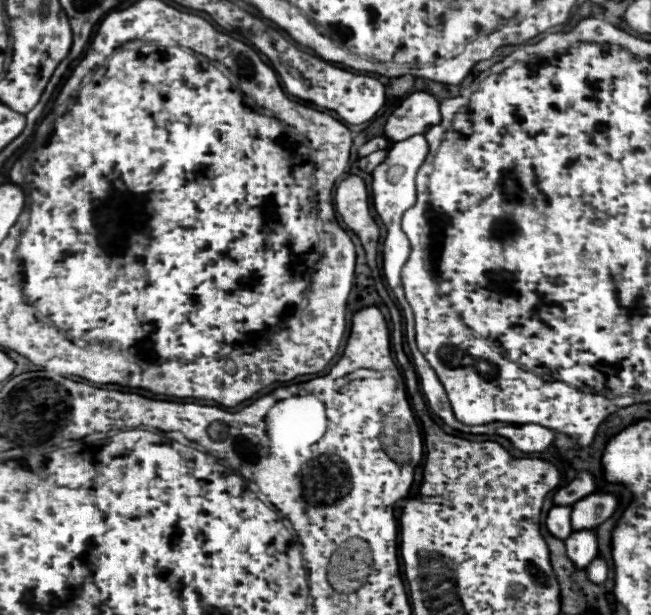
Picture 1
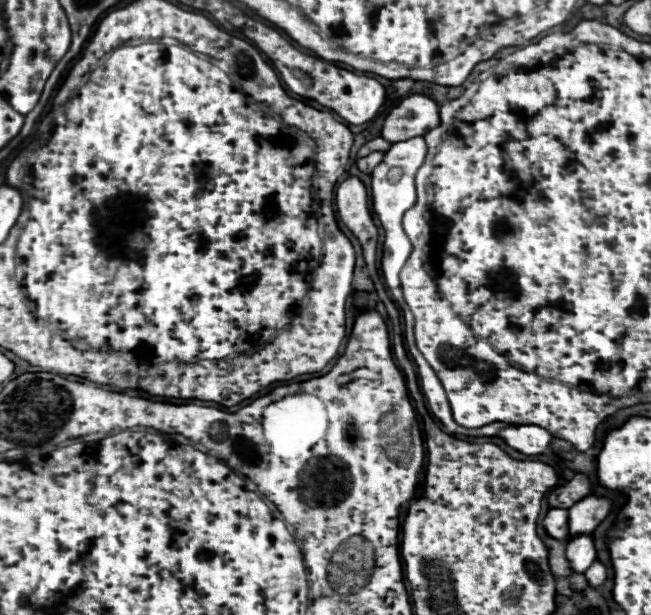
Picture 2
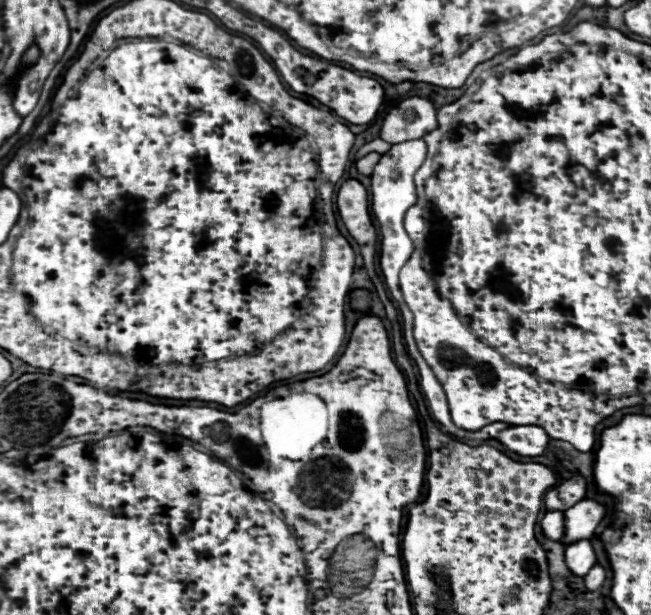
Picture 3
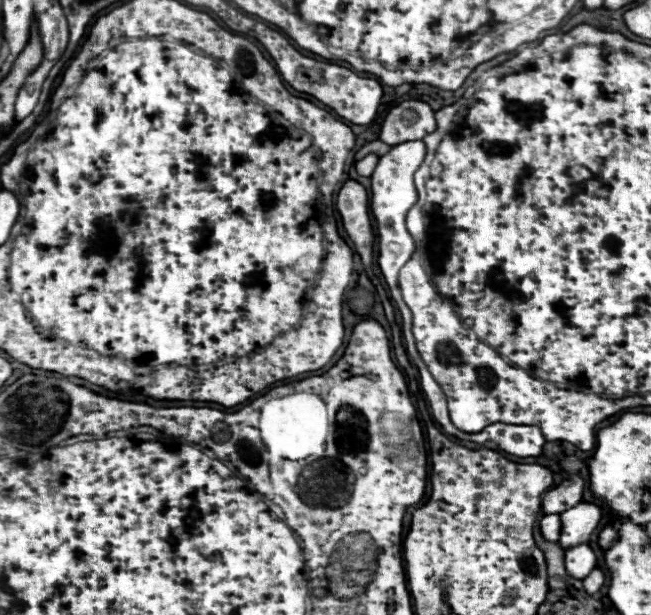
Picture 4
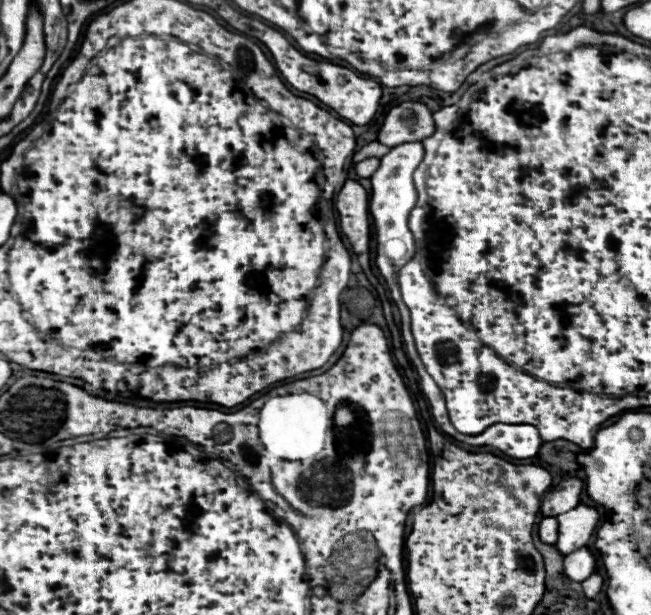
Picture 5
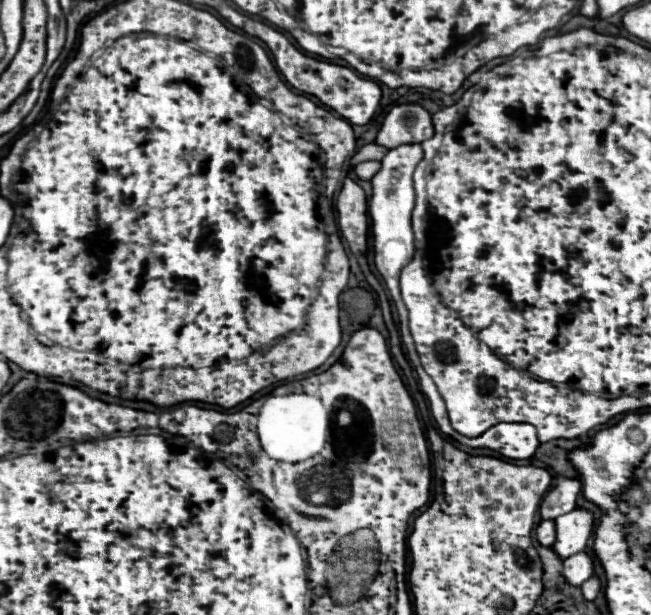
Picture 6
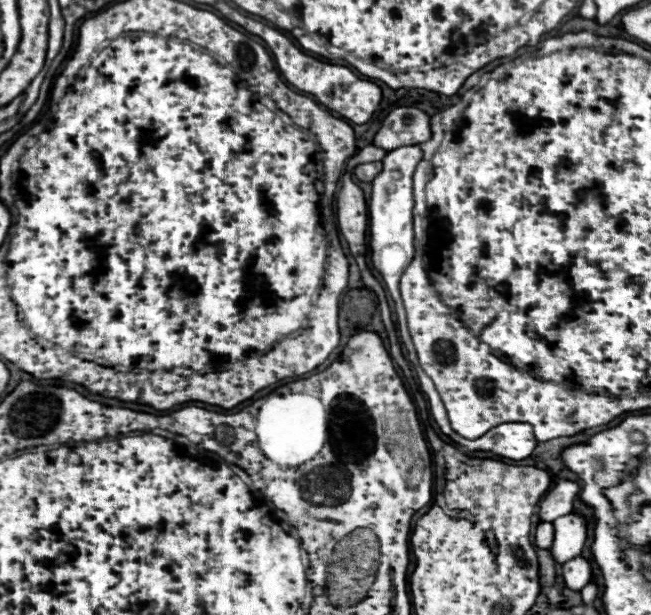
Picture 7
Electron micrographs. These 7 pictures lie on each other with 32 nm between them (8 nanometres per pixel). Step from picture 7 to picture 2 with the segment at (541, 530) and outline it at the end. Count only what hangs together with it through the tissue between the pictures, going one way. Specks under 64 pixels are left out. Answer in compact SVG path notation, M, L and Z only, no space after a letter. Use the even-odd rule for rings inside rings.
M552 508L546 518L544 518L544 528L546 532L556 538L556 540L566 540L570 536L570 528L568 528L568 510L564 508Z

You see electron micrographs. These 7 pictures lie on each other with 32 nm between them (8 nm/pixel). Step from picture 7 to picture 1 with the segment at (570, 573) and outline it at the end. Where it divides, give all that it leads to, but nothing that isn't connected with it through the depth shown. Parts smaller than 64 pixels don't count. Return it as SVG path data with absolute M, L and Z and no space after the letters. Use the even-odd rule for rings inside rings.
M596 528L590 530L574 530L566 540L566 554L576 562L578 568L588 566L598 554L598 536Z

